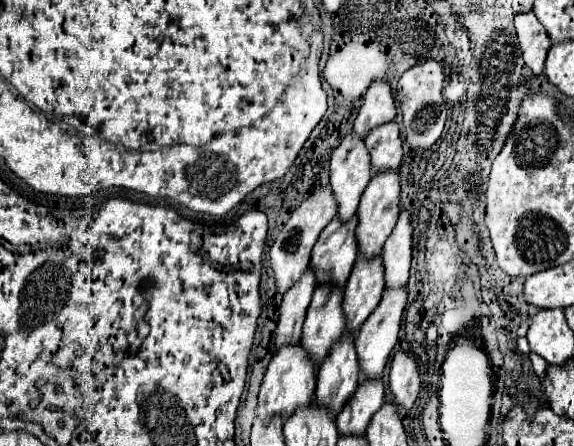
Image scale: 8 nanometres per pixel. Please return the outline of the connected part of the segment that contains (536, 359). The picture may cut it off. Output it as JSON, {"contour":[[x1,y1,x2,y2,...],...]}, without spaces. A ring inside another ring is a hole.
{"contour":[[530,352,530,360,532,360,532,368,534,368,534,372,536,372,538,380,542,382,542,380,544,380,544,376,546,376,548,364,546,364,546,361,541,356,538,356,538,354,532,354,532,352]]}

